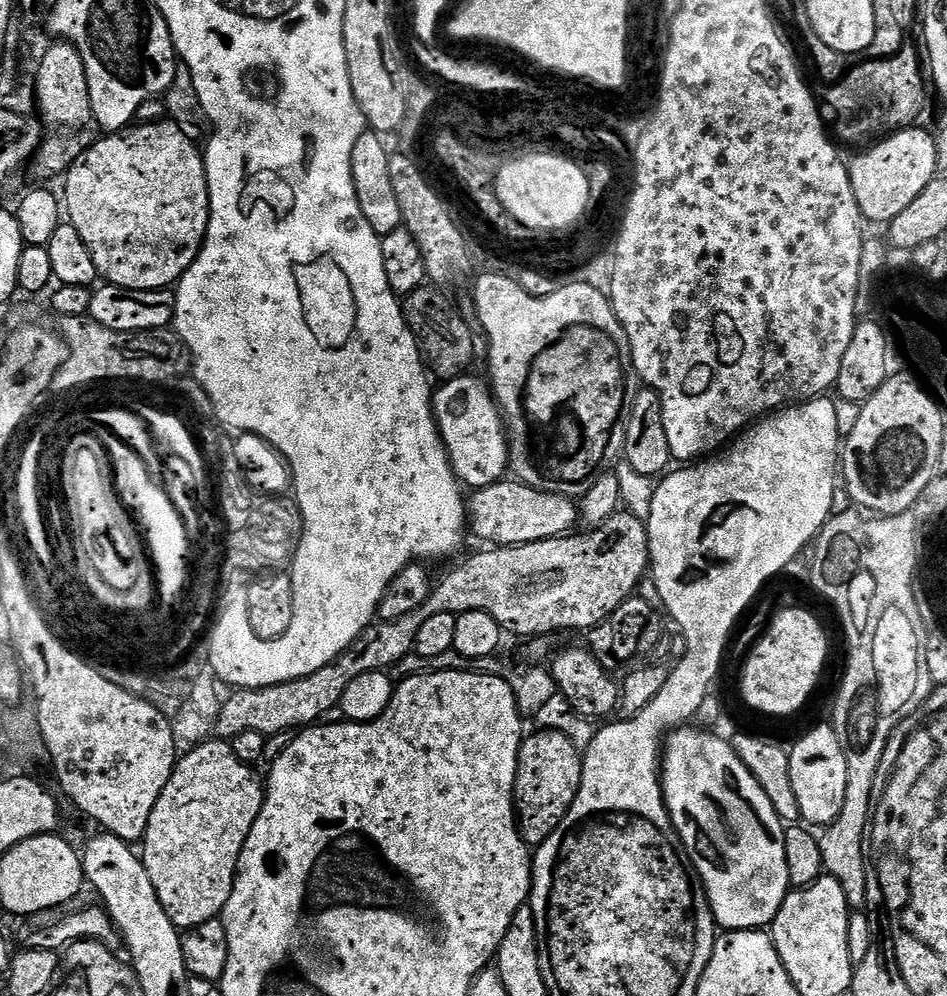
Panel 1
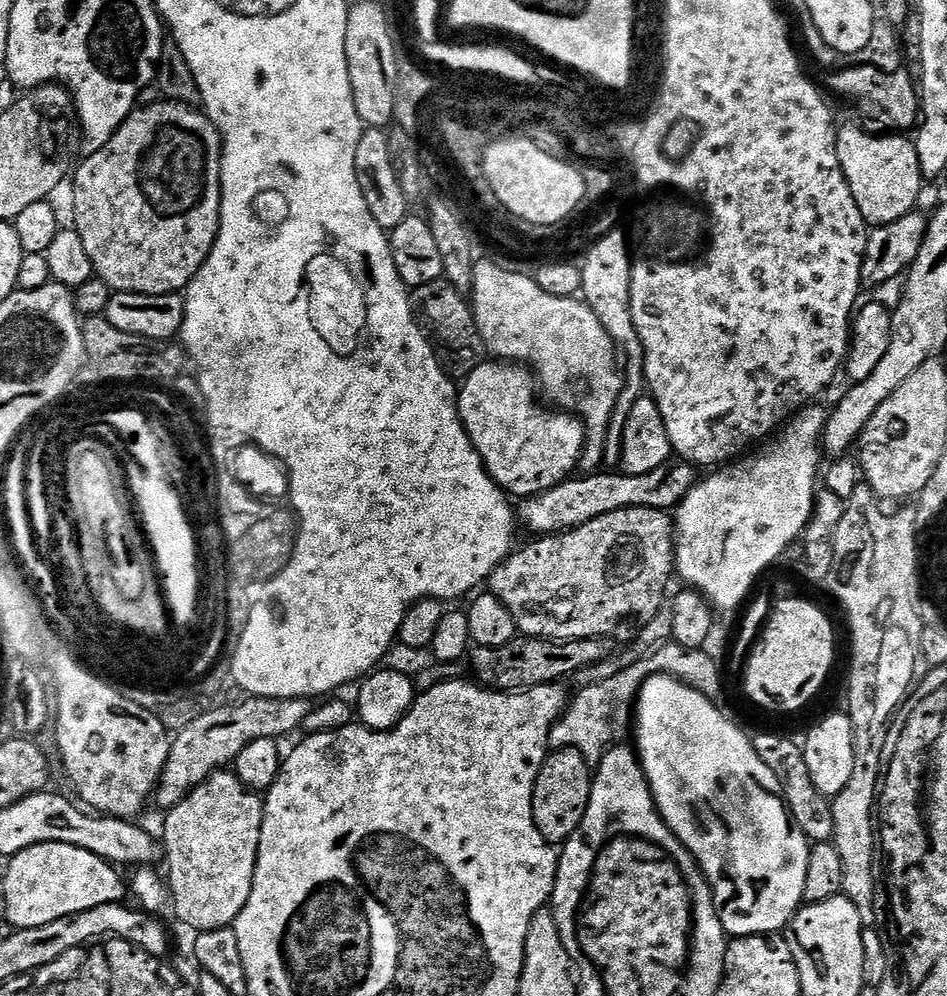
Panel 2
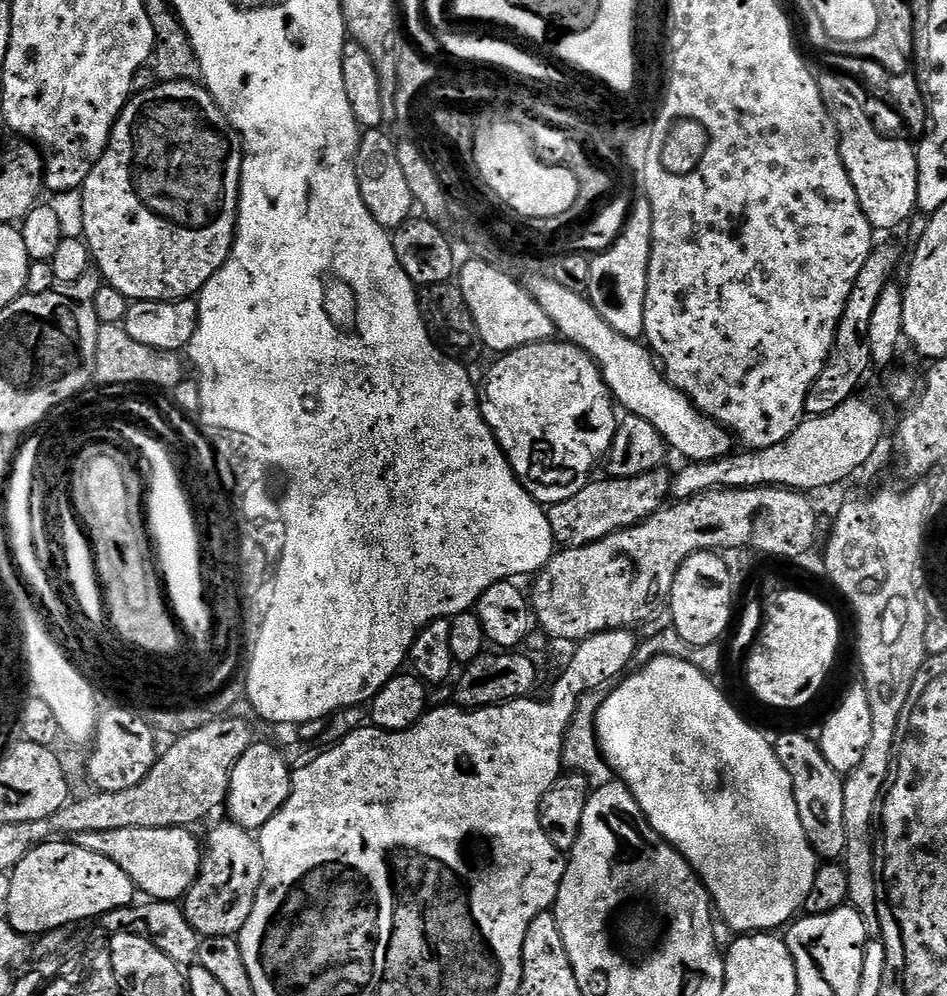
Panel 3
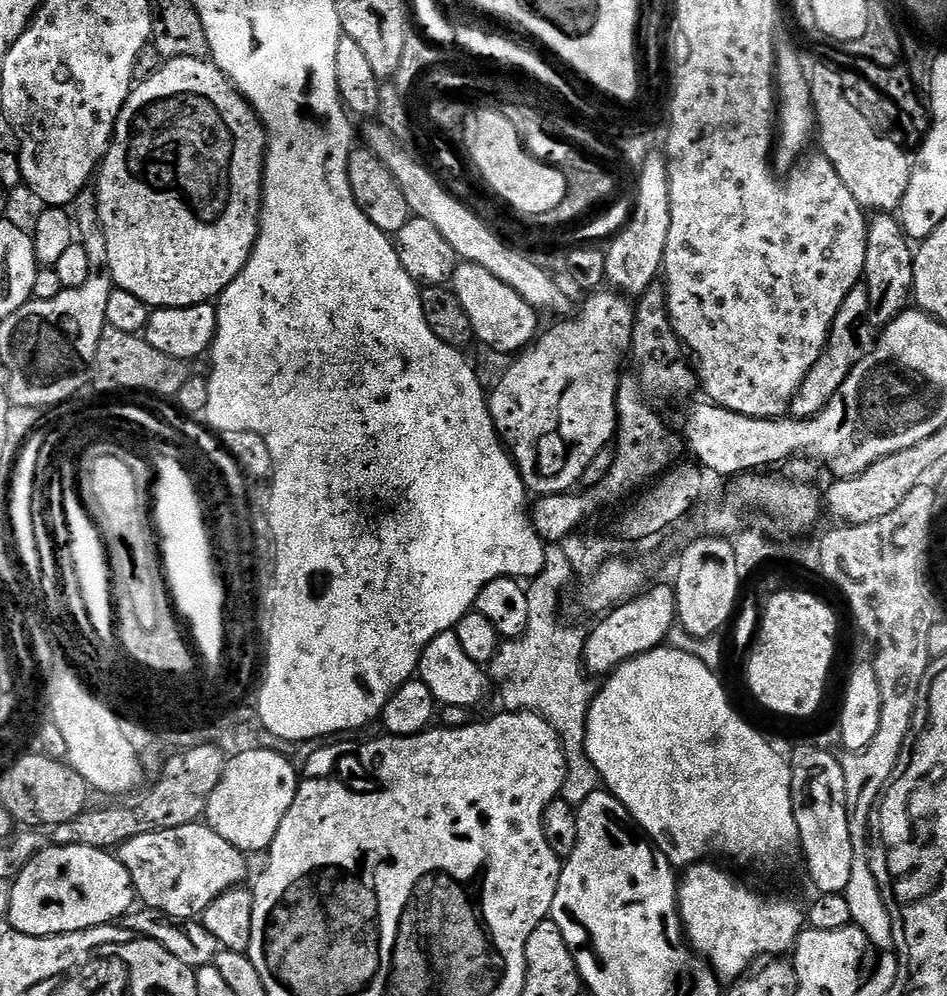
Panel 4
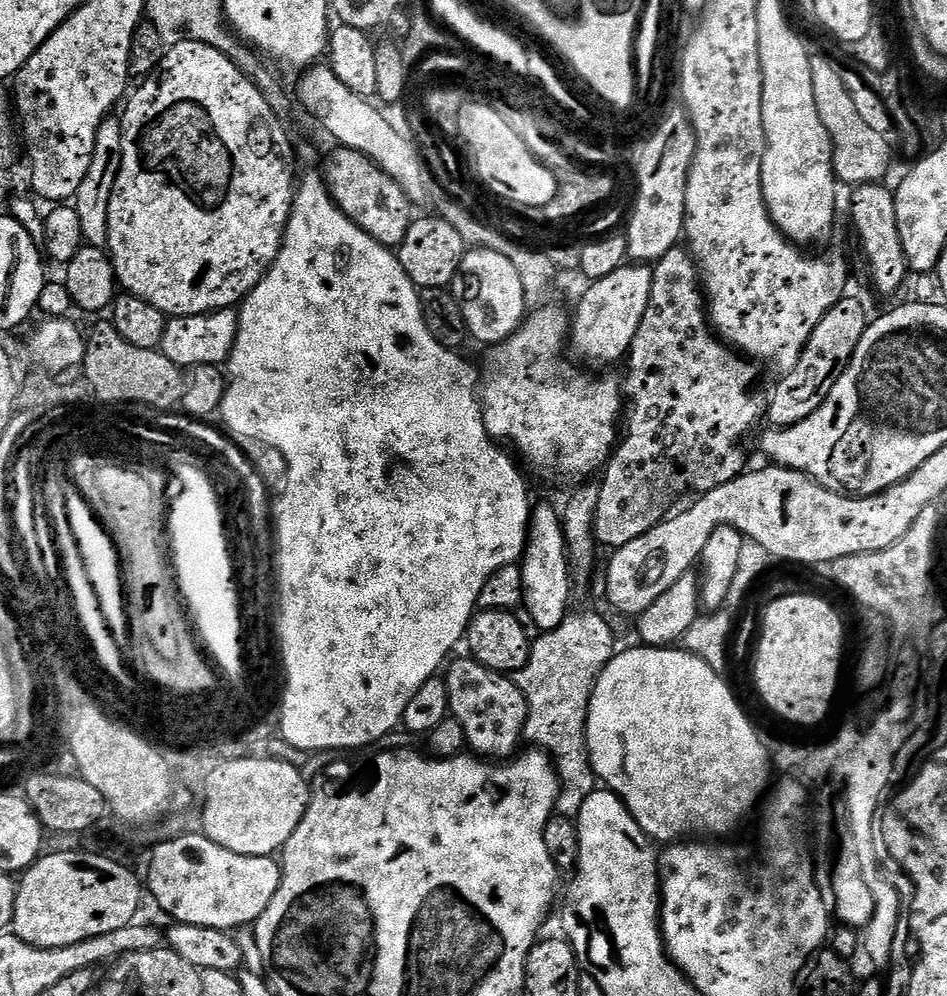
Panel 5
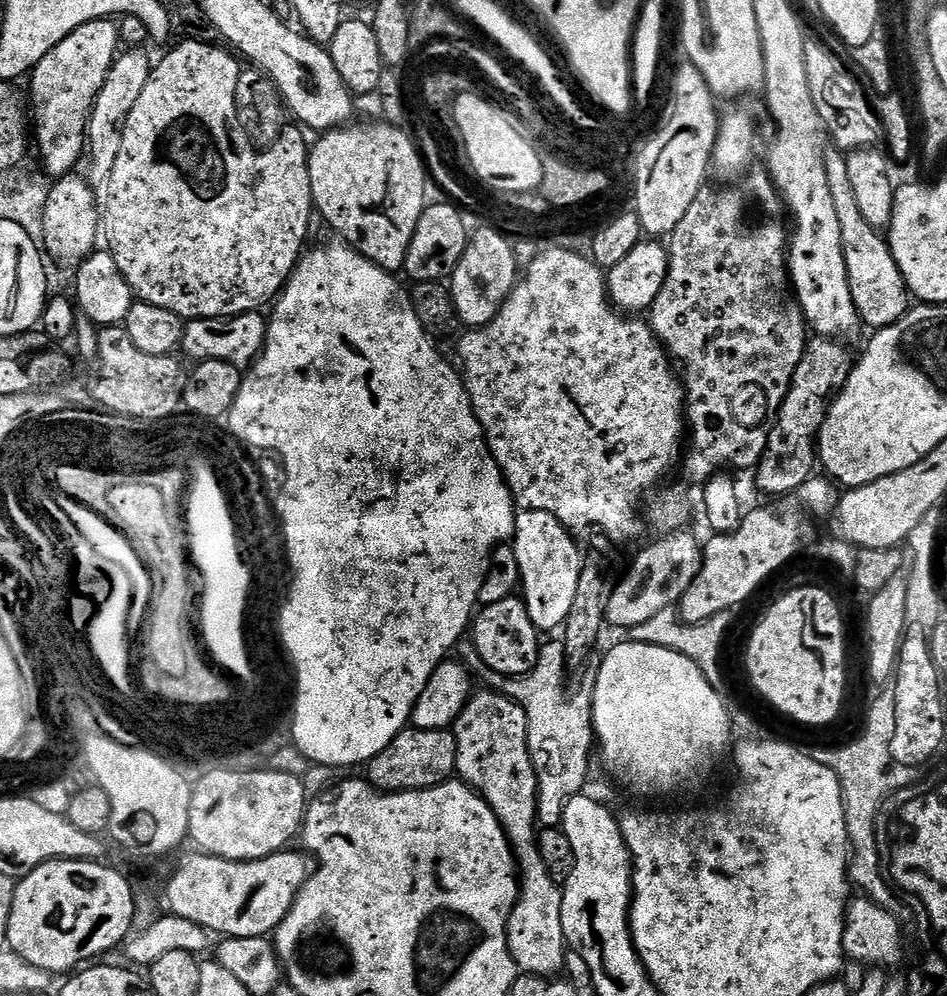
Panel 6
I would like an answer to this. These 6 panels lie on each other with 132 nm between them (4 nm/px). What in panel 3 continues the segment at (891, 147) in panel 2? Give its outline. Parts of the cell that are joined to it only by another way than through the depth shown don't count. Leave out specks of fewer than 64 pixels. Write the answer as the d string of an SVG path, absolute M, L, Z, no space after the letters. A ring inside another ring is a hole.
M828 70L825 76L818 79L818 90L822 94L822 102L836 124L840 134L840 157L846 166L846 174L854 186L854 194L858 194L858 202L862 206L862 214L871 222L873 229L896 228L911 218L917 211L918 198L918 162L916 148L904 140L891 140L883 136L872 125L864 108L852 97L845 81L837 73Z

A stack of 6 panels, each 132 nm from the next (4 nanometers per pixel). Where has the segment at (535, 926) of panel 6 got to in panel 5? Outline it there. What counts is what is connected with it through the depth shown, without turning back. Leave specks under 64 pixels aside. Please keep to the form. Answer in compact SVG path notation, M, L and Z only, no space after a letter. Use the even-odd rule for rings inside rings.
M471 658L455 660L446 668L448 711L451 719L462 726L465 745L475 755L492 762L511 757L521 747L519 744L522 744L524 723L528 717L522 690L511 675L490 670Z

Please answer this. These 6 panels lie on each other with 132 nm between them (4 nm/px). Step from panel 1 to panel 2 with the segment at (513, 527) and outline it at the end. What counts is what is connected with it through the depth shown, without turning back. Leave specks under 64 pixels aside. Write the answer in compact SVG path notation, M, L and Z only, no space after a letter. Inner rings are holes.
M669 462L658 466L658 470L650 470L650 474L638 474L627 476L622 470L600 470L595 474L581 475L581 480L569 478L563 480L558 486L540 493L539 496L529 496L521 499L518 504L518 520L530 531L540 536L551 536L562 532L569 532L572 528L581 528L586 522L598 518L607 512L614 510L626 510L627 508L657 508L660 512L668 512L680 507L680 503L690 494L690 490L698 483L697 465L687 462Z

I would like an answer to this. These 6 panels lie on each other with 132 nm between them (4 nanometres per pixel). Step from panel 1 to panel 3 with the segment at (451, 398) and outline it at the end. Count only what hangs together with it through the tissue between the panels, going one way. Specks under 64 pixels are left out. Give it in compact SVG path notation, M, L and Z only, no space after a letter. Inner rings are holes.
M553 338L551 340L539 340L536 344L527 344L521 348L515 348L513 352L503 353L500 360L488 372L488 381L482 384L479 389L480 394L480 413L490 426L496 441L500 443L500 449L504 451L505 458L510 462L518 482L523 488L539 502L539 504L549 506L560 502L566 502L568 498L574 497L590 480L592 471L596 468L596 463L603 461L608 455L608 447L612 445L612 439L616 433L618 423L617 409L614 407L614 401L611 392L609 392L606 382L600 377L600 369L597 368L596 362L580 348L575 348L563 338Z

